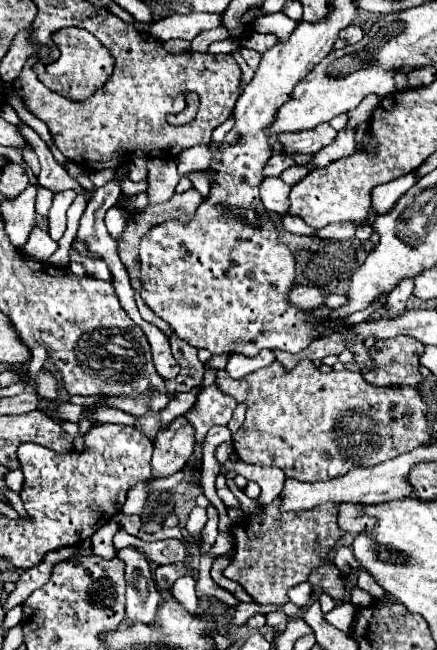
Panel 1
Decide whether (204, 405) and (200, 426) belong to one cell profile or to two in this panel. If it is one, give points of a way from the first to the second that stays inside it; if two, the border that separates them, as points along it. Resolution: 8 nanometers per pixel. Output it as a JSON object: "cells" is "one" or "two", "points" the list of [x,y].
{"cells":"one","points":[[198,422]]}

